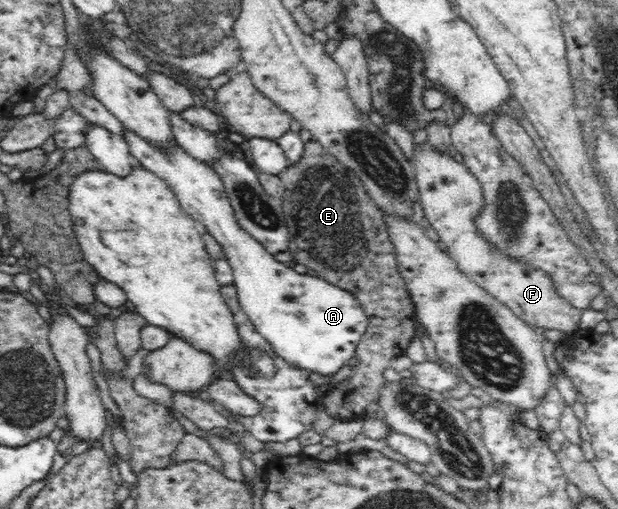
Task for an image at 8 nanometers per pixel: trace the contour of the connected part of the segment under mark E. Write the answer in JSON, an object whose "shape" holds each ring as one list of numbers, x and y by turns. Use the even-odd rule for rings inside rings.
{"shape":[[318,141,307,142,301,161,284,170,278,177,283,180,285,186,281,200,289,228,289,249,292,251,293,259,317,271,321,279,329,279,329,283,337,283,335,286,348,292,353,291,365,315,369,316,369,331,365,331,365,339,361,339,361,351,357,351,355,355,357,364,350,367,344,376,325,386,320,397,321,406,329,417,336,420,361,418,367,406,376,403,380,397,380,388,386,381,383,371,391,365,391,359,404,355,409,343,416,336,415,307,405,288,405,280,396,269,395,248,385,228,387,223,383,211,374,203,374,199,370,197,356,173,339,163]]}

